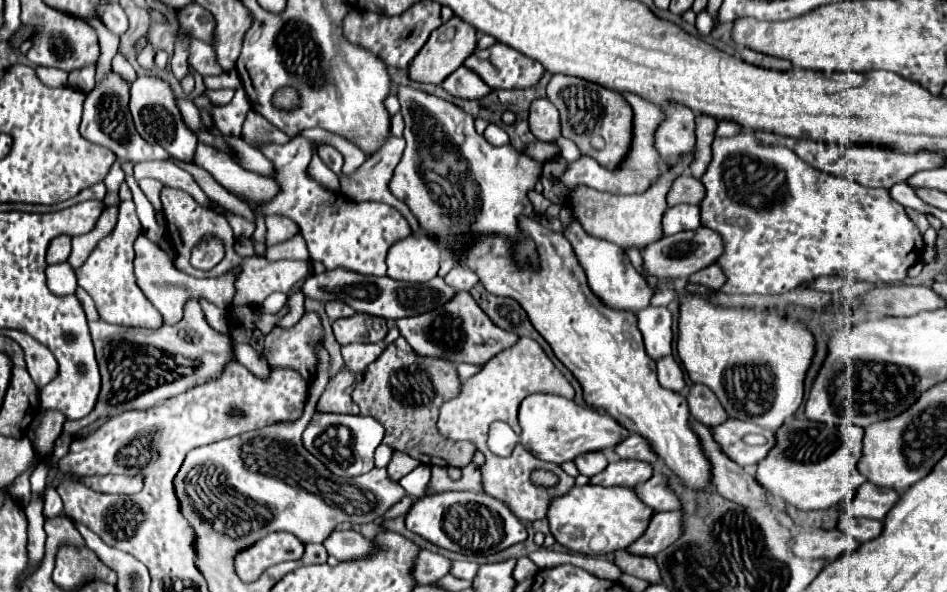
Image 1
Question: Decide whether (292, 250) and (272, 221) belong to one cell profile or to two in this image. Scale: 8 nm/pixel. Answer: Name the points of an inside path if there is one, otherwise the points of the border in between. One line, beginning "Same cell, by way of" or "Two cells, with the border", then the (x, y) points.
Two cells, with the border (267, 249), (288, 242), (289, 240), (292, 240), (294, 237), (296, 237), (296, 235), (300, 235)

